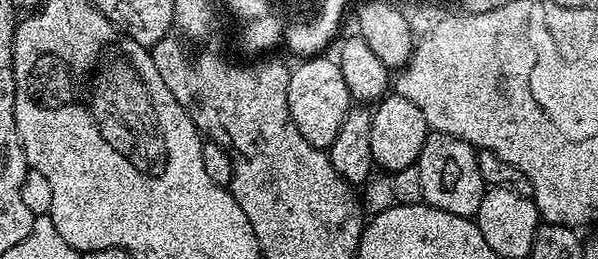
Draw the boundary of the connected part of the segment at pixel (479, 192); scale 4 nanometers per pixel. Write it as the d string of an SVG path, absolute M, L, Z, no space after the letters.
M428 131L417 167L421 170L421 190L426 203L449 214L474 217L481 206L485 185L479 169L479 157L472 145L444 132Z

